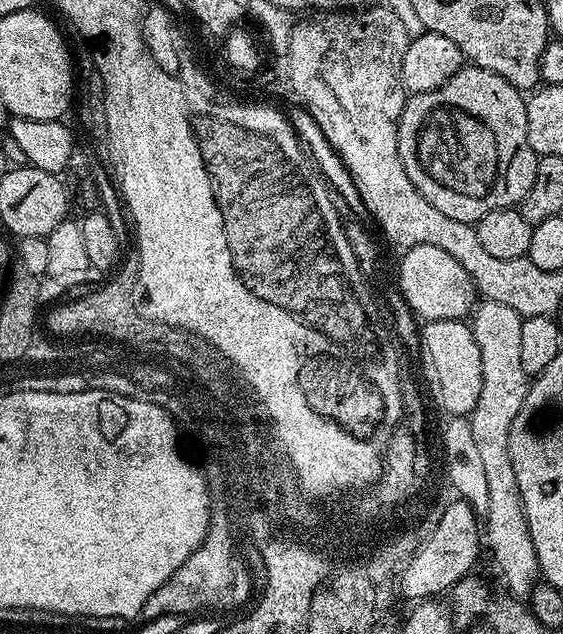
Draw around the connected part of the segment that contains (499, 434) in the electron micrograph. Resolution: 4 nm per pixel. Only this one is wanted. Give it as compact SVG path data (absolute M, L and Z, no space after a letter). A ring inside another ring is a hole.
M476 302L471 314L475 343L483 355L483 391L479 391L479 403L475 403L469 417L471 435L475 435L475 447L479 451L483 471L487 475L487 512L483 514L483 535L487 540L487 553L493 556L501 577L505 580L508 596L528 598L538 576L537 556L531 543L525 512L521 506L519 483L515 483L515 467L511 467L509 436L511 423L527 399L531 384L530 374L523 371L523 359L519 356L522 317L503 303Z

